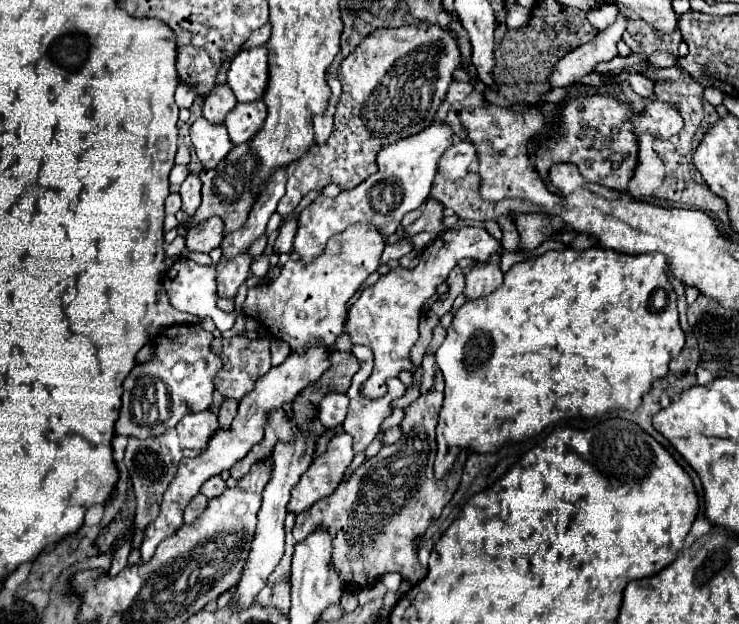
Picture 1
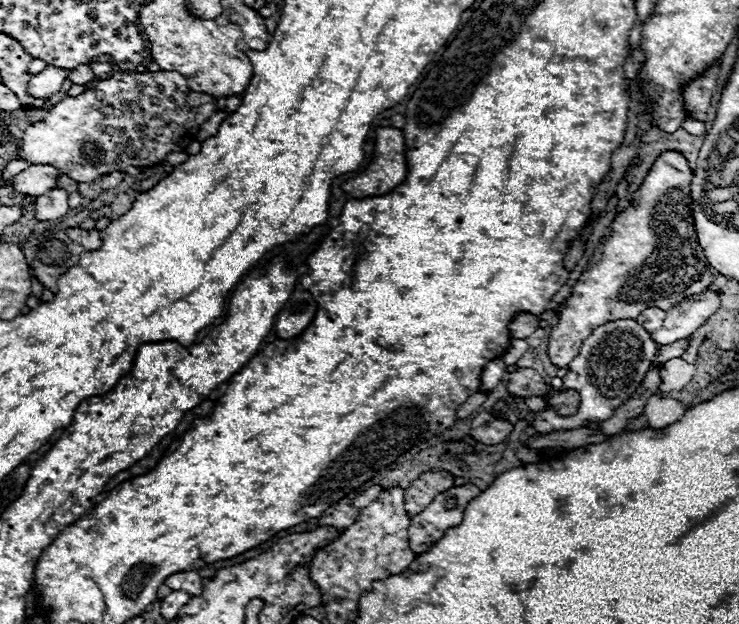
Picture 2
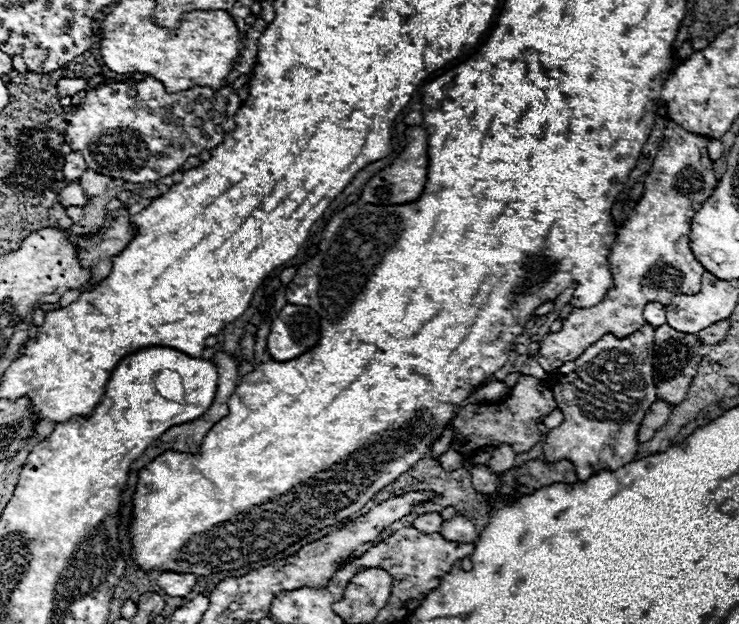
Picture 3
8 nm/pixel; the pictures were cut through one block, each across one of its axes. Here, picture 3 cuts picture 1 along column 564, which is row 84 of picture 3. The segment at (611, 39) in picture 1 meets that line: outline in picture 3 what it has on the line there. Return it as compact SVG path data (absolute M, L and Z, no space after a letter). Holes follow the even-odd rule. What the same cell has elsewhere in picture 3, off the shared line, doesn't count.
M60 78L56 82L56 90L60 96L74 96L80 90L86 90L88 82L84 78Z

